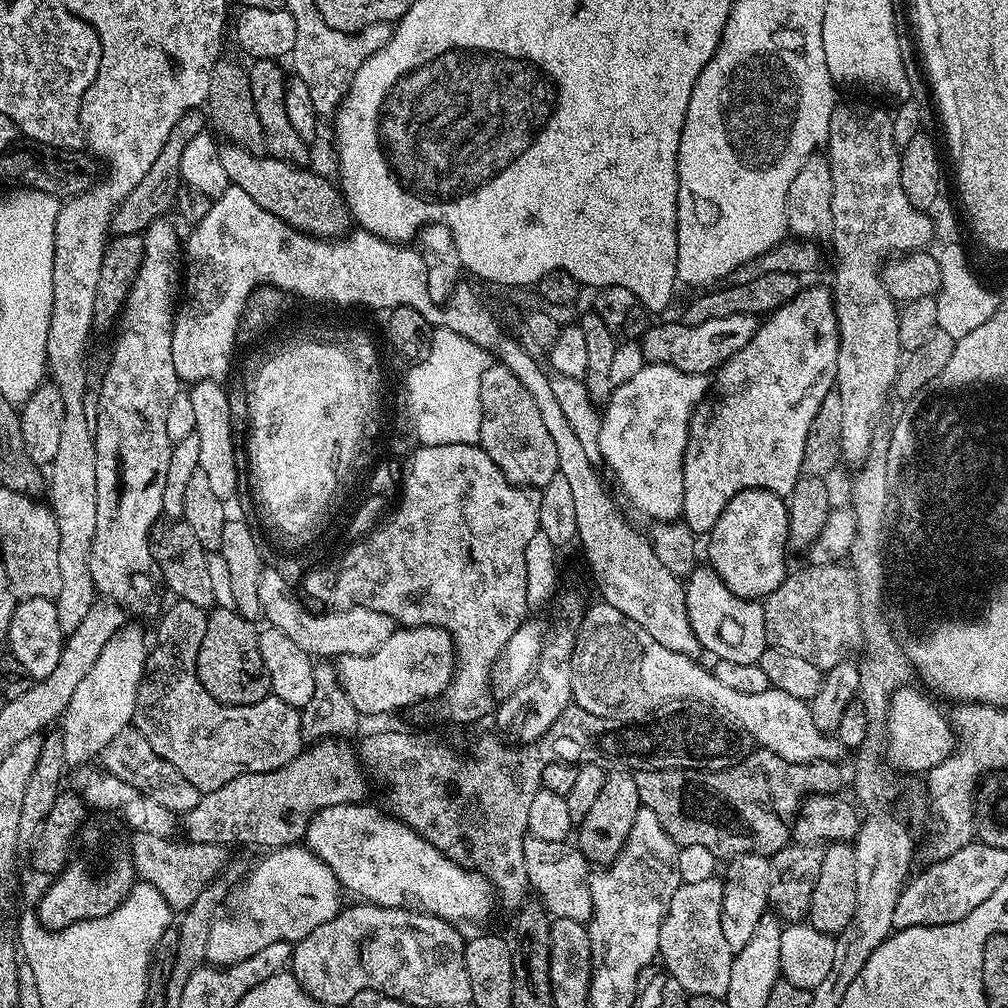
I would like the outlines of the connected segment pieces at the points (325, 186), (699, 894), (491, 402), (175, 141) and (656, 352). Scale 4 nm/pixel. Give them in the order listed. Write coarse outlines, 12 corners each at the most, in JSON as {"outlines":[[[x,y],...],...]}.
{"outlines":[[[221,143],[229,184],[294,230],[349,231],[343,192],[311,167]],[[723,879],[681,883],[658,956],[693,996],[724,998]],[[504,364],[480,376],[480,448],[511,484],[560,467],[530,390]],[[206,116],[178,118],[142,182],[114,210],[115,235],[140,236],[173,211],[182,150]],[[757,317],[690,326],[656,322],[638,343],[647,363],[712,374],[750,338]]]}

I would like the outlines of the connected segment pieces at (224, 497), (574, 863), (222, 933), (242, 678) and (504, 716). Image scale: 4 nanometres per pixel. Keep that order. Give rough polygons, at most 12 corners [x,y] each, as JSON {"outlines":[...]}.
{"outlines":[[[218,380],[187,389],[198,462],[214,494],[240,484],[229,389]],[[525,837],[529,887],[553,919],[592,917],[590,865],[571,841]],[[311,848],[269,851],[206,942],[237,964],[342,910]],[[213,607],[196,673],[218,702],[271,693],[260,632],[235,608]],[[554,625],[528,681],[499,701],[513,745],[534,744],[573,703],[576,628]]]}

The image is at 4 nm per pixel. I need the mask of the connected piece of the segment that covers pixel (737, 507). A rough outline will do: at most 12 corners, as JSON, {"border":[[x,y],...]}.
{"border":[[773,492],[730,498],[707,563],[738,598],[784,580],[788,506]]}

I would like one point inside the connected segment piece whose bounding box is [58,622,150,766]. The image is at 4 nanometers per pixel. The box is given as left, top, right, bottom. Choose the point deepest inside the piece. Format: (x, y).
(102, 705)

